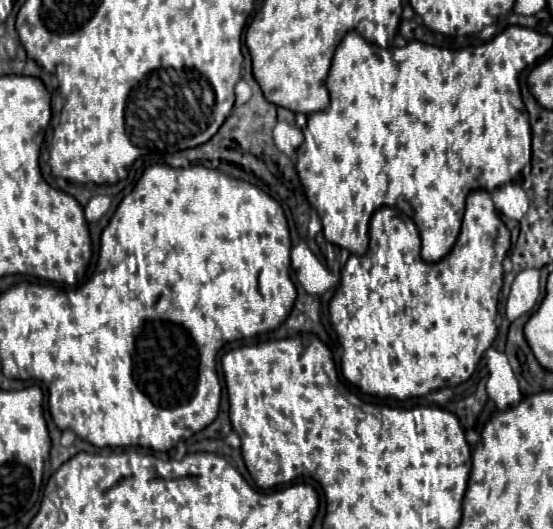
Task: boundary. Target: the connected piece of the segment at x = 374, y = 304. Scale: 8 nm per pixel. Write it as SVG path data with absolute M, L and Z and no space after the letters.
M483 188L469 192L461 234L459 234L459 238L455 242L455 248L445 258L441 258L439 262L425 262L421 258L421 254L419 254L419 250L421 250L419 232L417 232L417 228L415 228L415 224L411 222L409 216L405 216L401 210L395 210L395 208L389 208L389 206L379 208L371 216L371 222L369 222L369 248L367 248L367 252L363 256L351 256L347 260L347 264L341 270L341 284L335 290L335 296L331 298L331 304L329 304L331 322L333 322L333 328L335 328L337 336L339 336L339 342L343 346L343 358L341 358L343 376L365 394L381 396L381 398L389 396L389 398L397 398L397 400L405 400L405 398L413 398L413 396L425 396L425 394L429 394L433 390L439 390L439 388L445 388L445 386L453 388L453 386L465 382L473 374L473 370L479 364L481 356L485 354L485 350L491 348L491 344L493 344L493 340L497 336L497 324L495 324L497 298L499 298L499 290L503 286L503 260L505 260L505 256L509 252L509 246L511 246L509 230L507 230L505 222L499 218L499 214L497 214L497 210L493 206L491 194L487 190L483 190Z

